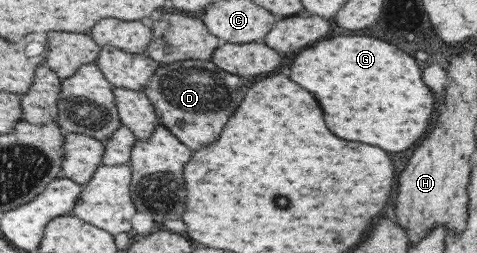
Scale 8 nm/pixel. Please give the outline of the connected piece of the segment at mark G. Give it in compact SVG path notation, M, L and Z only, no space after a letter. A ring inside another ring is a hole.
M326 37L320 43L300 50L294 61L288 65L290 79L310 91L318 103L322 105L324 119L328 129L346 139L346 141L360 141L368 145L378 145L384 151L404 151L408 147L414 147L428 131L428 125L432 125L432 113L434 113L434 97L430 89L422 83L420 67L416 61L406 55L404 51L396 49L394 45L374 39L374 37Z

